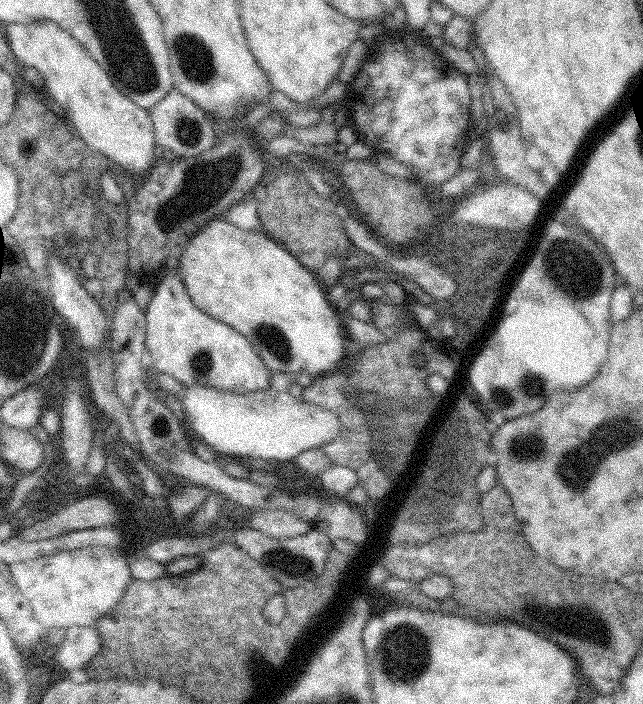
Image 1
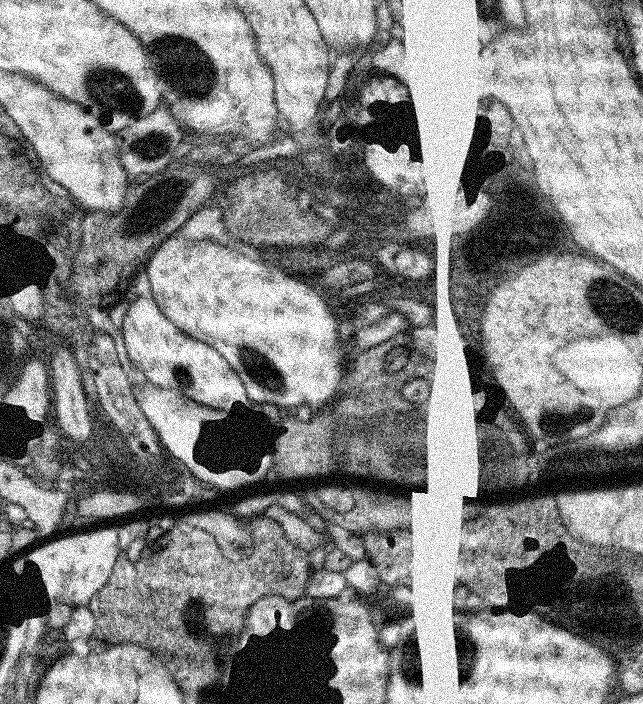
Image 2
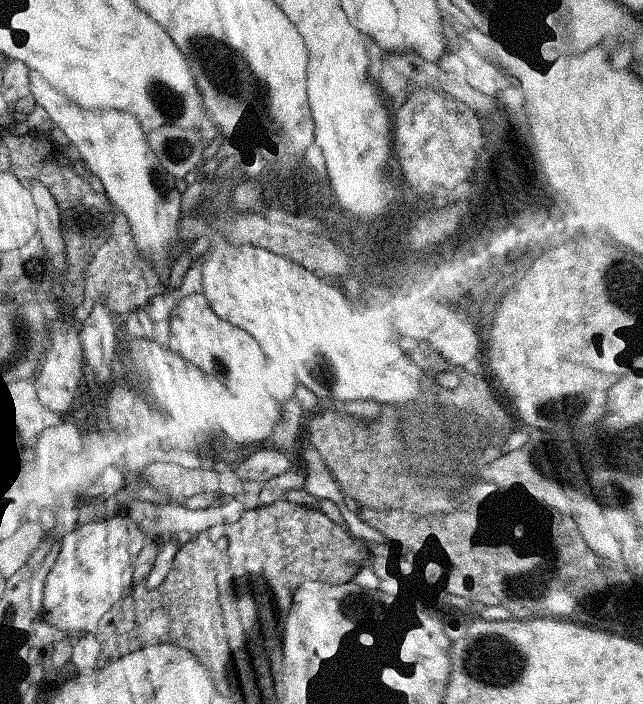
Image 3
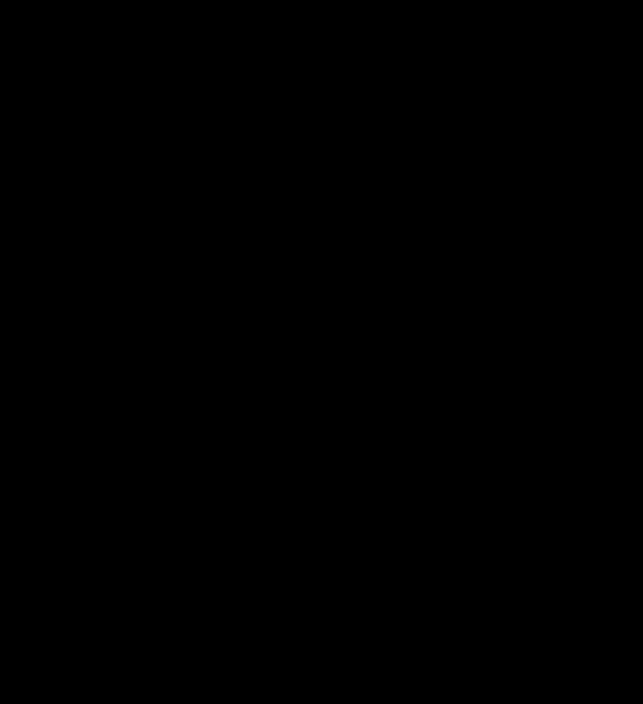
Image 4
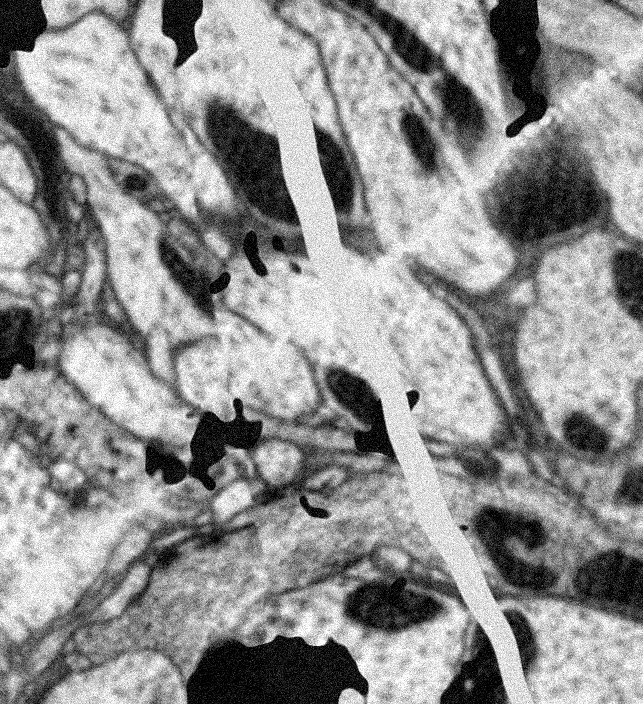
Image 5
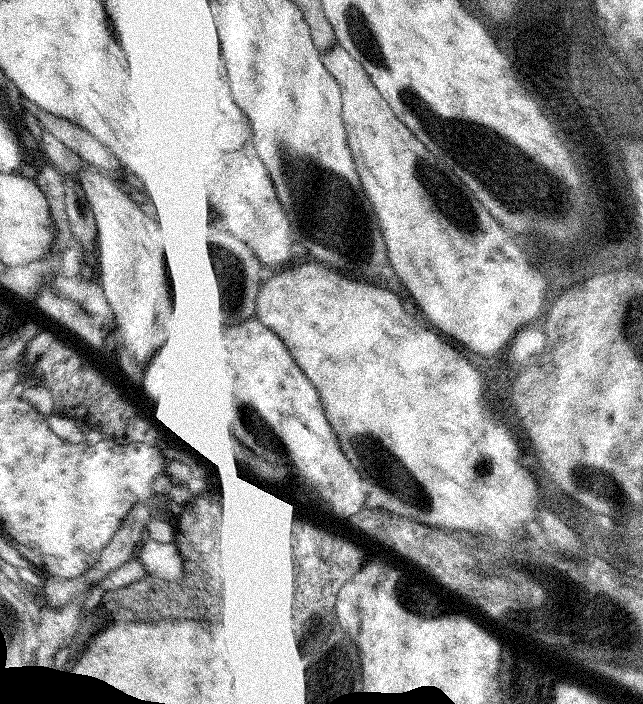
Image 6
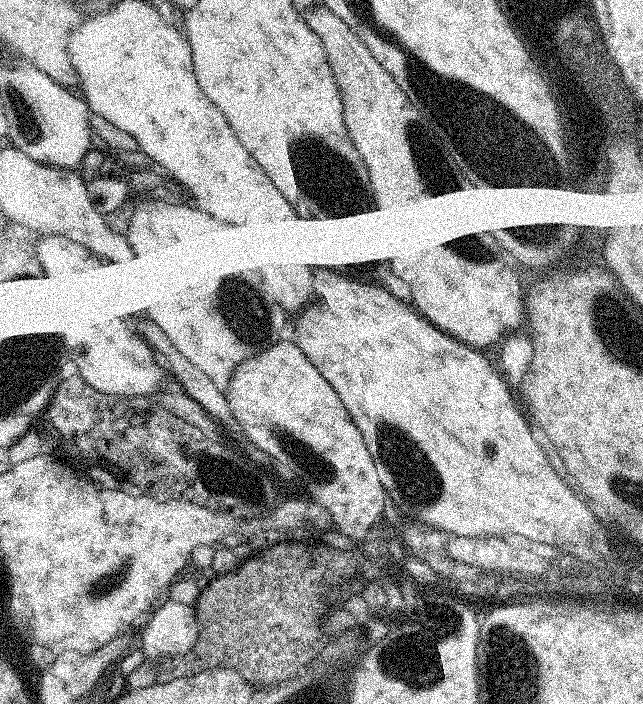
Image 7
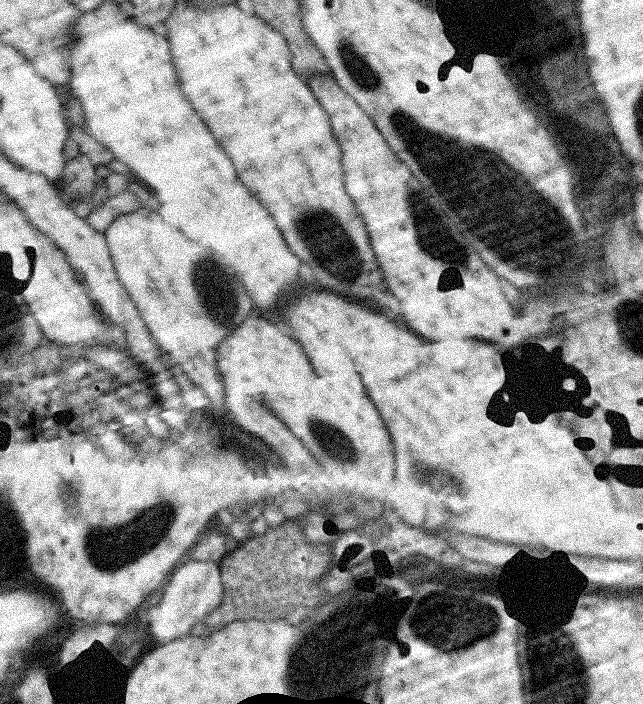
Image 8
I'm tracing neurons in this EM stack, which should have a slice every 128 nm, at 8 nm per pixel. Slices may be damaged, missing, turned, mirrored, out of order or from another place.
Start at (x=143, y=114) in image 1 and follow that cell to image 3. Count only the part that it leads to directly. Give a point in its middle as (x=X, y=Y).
(x=113, y=145)

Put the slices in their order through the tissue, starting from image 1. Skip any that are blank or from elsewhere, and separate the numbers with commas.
1, 2, 3, 5, 6, 7, 8

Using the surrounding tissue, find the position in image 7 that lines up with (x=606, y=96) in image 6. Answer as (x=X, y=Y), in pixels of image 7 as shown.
(x=587, y=58)

